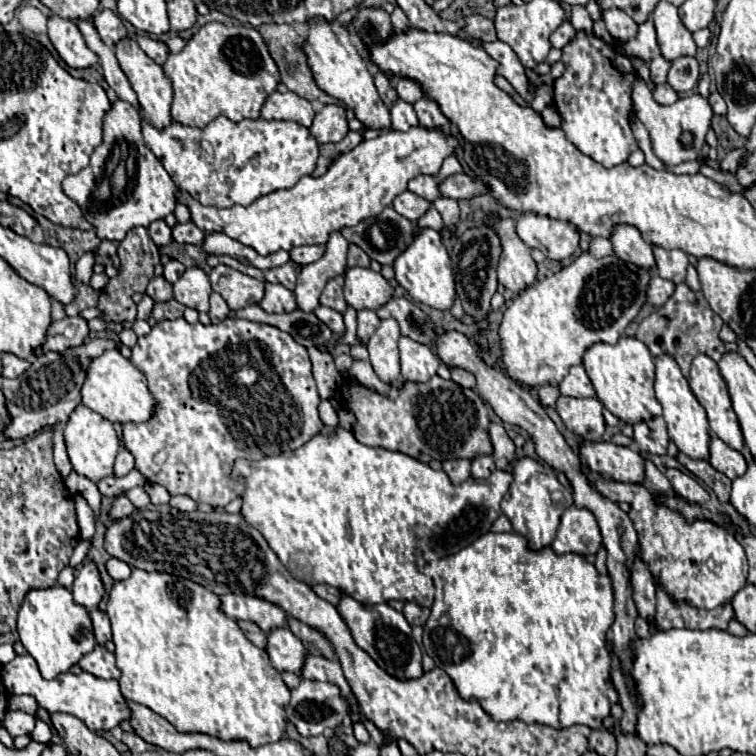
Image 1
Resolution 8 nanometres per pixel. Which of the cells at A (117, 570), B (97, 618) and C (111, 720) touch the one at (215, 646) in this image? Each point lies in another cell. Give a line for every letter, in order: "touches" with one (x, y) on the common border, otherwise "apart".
A: touches (125, 578)
B: touches (109, 624)
C: touches (121, 691)

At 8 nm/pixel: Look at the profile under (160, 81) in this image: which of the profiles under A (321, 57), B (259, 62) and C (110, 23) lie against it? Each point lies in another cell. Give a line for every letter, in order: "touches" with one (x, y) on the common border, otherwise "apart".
A: apart
B: touches (172, 92)
C: touches (120, 40)

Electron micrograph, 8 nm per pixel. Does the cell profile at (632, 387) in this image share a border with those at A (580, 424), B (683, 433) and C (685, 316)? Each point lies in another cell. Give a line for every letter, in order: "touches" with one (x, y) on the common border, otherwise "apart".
A: touches (600, 402)
B: touches (654, 388)
C: touches (645, 346)

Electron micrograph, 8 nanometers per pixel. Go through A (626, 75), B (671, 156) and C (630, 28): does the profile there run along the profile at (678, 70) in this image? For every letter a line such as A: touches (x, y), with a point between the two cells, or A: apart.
A: apart
B: touches (688, 94)
C: apart

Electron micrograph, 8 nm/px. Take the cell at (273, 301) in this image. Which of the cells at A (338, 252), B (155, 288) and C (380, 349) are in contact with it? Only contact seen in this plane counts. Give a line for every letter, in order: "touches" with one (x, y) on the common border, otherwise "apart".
A: touches (295, 298)
B: apart
C: apart

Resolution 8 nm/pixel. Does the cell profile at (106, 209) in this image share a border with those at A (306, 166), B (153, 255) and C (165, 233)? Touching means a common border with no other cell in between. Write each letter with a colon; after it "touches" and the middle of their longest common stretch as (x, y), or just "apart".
A: touches (156, 156)
B: touches (129, 231)
C: touches (155, 220)

